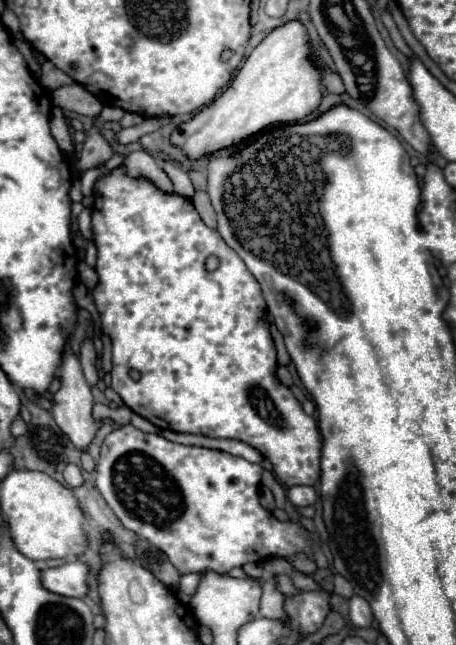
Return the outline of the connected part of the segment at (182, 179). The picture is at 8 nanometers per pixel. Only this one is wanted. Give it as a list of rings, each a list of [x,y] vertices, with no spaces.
[[[167,161],[167,164],[165,164],[165,174],[171,178],[173,188],[175,188],[175,194],[179,194],[183,198],[193,198],[193,194],[195,194],[193,184],[191,184],[189,176],[181,168],[177,168],[175,164]]]

